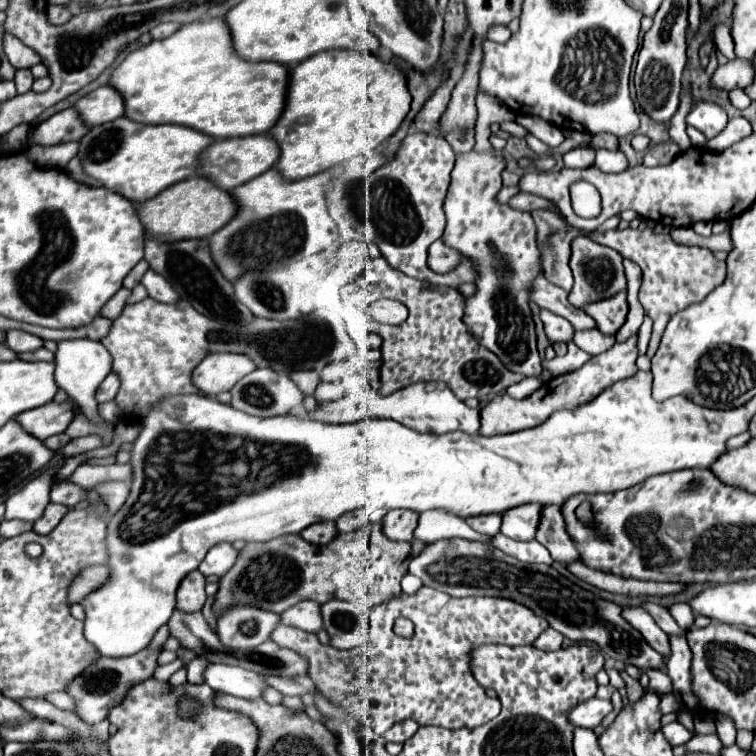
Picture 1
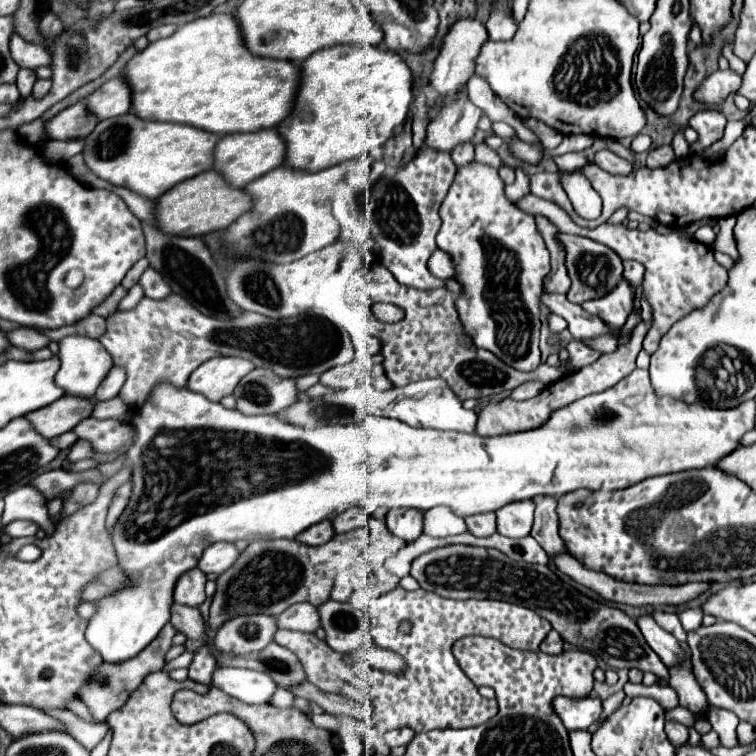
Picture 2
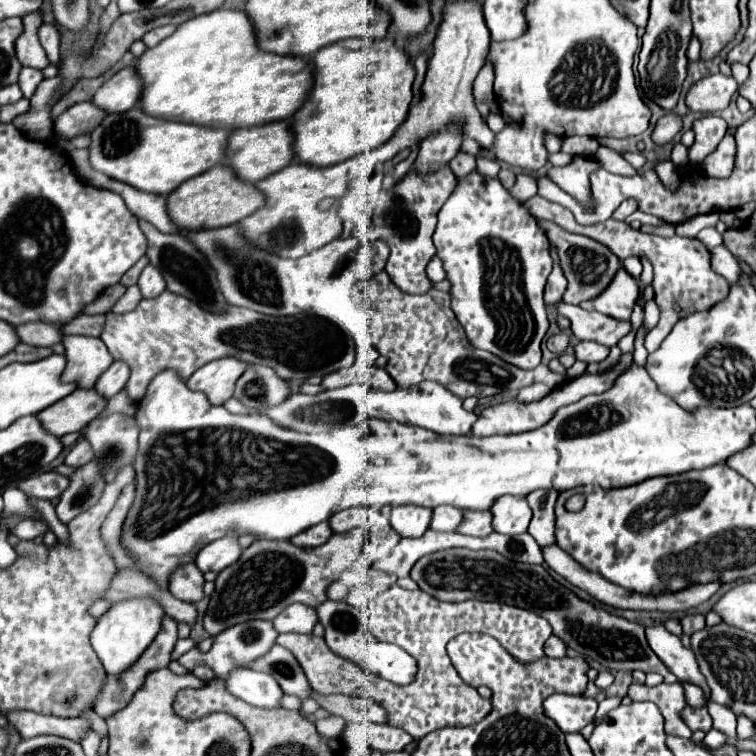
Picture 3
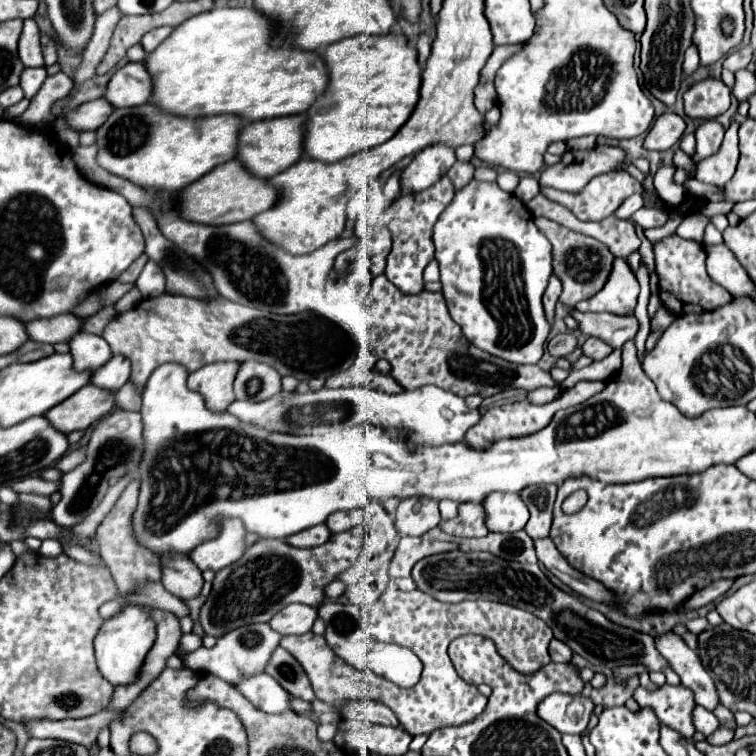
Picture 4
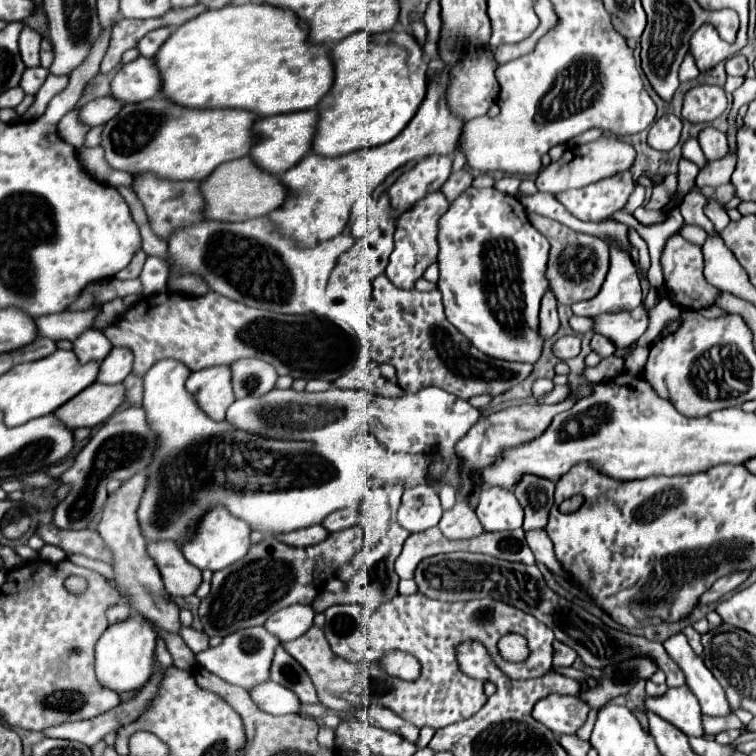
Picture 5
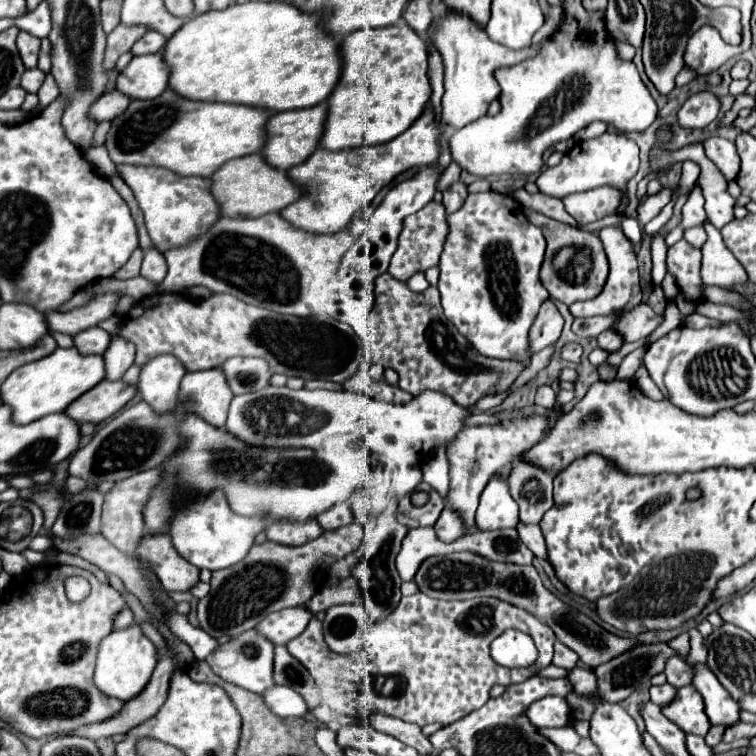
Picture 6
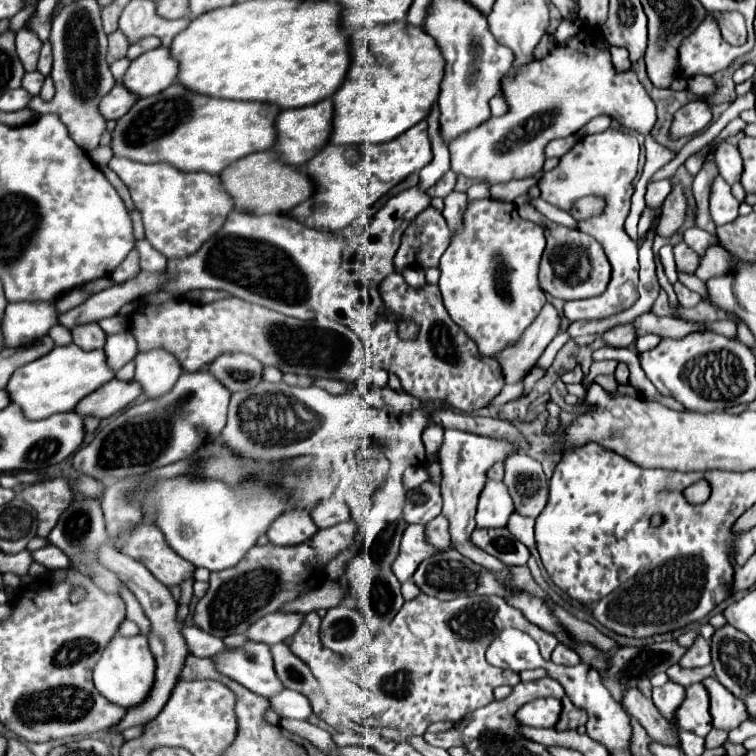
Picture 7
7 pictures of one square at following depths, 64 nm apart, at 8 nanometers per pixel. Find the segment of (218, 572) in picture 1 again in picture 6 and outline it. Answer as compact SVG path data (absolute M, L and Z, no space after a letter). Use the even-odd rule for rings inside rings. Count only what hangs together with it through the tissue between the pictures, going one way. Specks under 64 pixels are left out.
M214 492L212 496L204 496L200 500L192 500L192 504L186 504L180 508L180 512L172 518L170 524L170 536L184 560L198 568L208 570L220 570L228 568L232 564L238 564L244 560L248 550L254 544L254 536L266 528L268 520L260 518L246 518L238 516L228 508L228 502L224 500L222 492Z

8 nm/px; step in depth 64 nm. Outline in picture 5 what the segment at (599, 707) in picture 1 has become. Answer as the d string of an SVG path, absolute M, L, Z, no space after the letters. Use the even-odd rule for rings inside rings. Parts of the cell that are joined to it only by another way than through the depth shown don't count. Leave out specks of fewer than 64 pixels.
M550 694L534 706L532 716L556 734L576 734L584 726L588 712L590 706L578 696Z

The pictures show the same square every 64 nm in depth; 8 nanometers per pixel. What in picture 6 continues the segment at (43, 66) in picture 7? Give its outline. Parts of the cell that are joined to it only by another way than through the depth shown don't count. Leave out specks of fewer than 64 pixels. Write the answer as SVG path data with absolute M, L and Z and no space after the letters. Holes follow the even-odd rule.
M44 38L42 40L42 48L40 48L40 60L38 60L38 68L44 70L46 74L50 72L50 40Z

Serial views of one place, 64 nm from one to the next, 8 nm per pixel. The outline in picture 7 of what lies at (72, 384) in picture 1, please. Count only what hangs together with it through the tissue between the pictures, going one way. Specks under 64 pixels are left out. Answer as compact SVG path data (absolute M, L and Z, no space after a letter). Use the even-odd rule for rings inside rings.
M84 324L82 328L74 328L72 338L82 350L102 350L106 344L106 334L98 324Z

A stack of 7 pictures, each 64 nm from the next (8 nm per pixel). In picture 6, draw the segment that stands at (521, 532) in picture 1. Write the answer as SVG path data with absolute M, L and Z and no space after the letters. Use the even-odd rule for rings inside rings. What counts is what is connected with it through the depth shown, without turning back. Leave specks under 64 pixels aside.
M492 478L484 494L480 496L478 506L478 528L480 530L500 530L500 528L516 528L520 522L518 504L512 500L508 492L508 484L504 480Z

